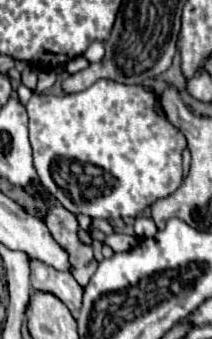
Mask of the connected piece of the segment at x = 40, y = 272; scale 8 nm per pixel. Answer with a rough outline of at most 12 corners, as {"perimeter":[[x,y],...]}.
{"perimeter":[[30,261],[32,291],[54,293],[72,313],[82,287],[68,271]]}

